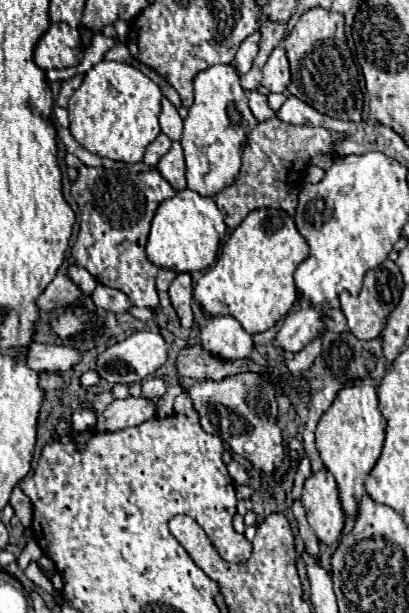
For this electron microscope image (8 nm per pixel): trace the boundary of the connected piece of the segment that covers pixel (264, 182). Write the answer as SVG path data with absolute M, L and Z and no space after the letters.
M277 116L267 122L259 122L251 134L249 142L243 150L243 166L239 178L231 188L221 190L215 196L219 210L225 214L225 224L235 230L243 218L257 208L281 208L289 214L295 212L297 200L297 180L305 170L305 164L317 154L332 154L335 156L333 146L339 140L345 140L345 134L331 132L325 128L315 126L295 126L285 124Z

